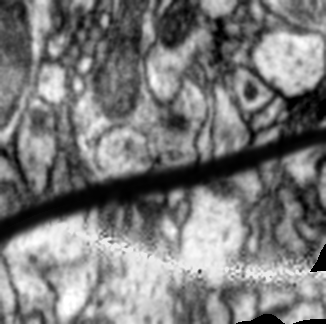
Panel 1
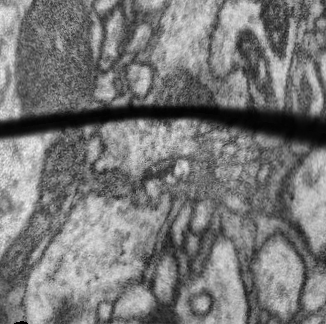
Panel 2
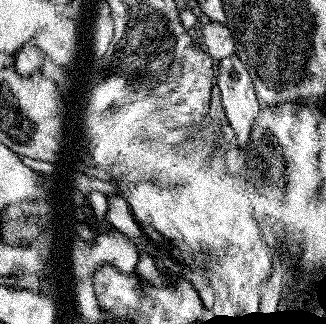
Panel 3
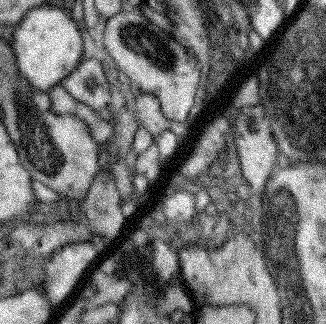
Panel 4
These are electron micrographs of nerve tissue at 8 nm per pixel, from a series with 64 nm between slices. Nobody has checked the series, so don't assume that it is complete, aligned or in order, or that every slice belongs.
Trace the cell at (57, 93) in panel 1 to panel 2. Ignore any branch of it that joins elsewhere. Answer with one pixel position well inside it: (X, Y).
(107, 91)

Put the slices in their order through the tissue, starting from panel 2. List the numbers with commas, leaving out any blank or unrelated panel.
2, 3, 4, 1

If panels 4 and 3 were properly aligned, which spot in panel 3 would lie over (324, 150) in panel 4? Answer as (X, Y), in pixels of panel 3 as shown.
(294, 84)

